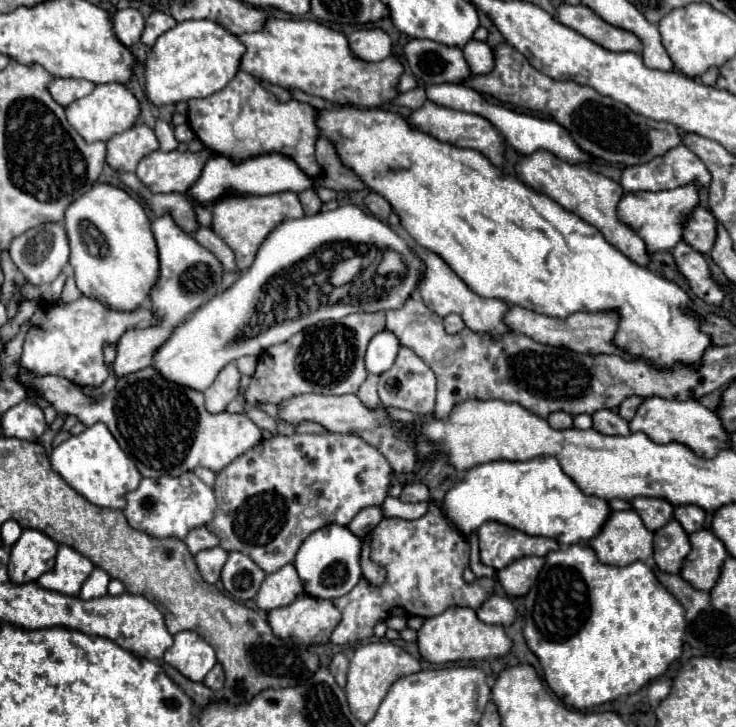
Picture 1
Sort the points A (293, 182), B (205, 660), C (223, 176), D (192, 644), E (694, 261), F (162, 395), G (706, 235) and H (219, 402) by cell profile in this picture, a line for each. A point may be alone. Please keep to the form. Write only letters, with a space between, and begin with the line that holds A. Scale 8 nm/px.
A C
B D
E
F
G
H

